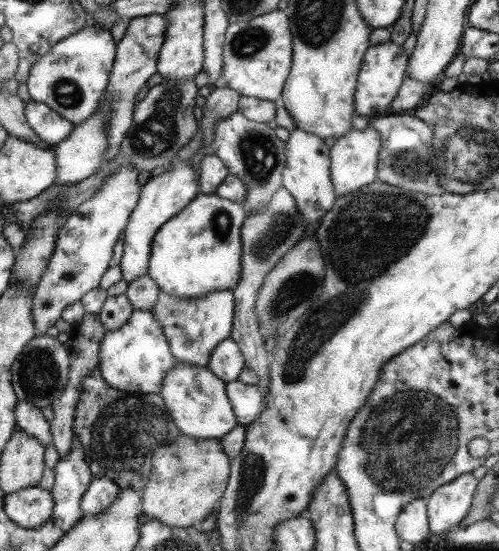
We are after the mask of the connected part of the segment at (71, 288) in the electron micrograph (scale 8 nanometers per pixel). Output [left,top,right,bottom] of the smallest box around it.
[32,164,141,336]

